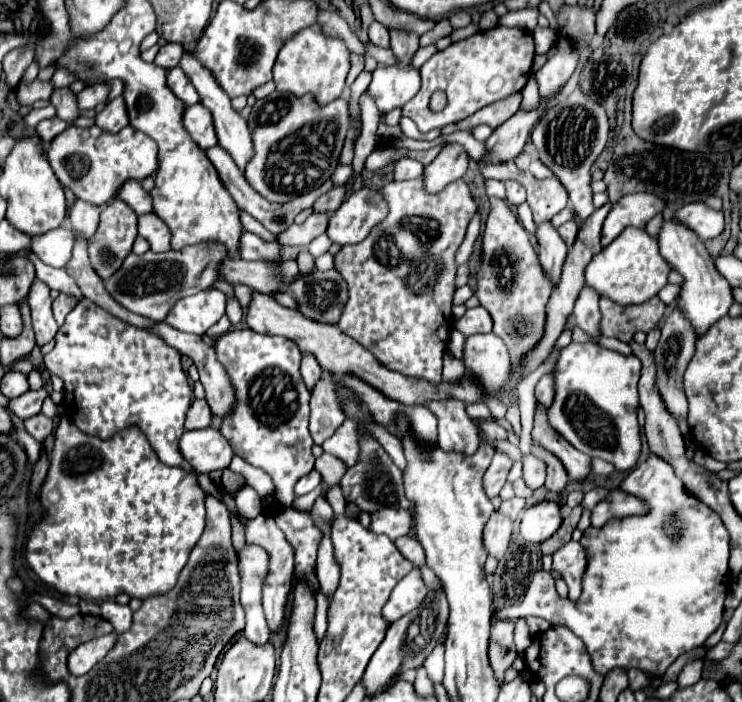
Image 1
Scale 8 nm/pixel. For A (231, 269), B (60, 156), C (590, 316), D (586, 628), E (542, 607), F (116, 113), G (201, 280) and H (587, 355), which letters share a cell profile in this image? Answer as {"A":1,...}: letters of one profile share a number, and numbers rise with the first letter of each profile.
{"A":1,"B":2,"C":3,"D":4,"E":4,"F":5,"G":6,"H":7}

